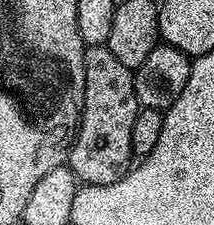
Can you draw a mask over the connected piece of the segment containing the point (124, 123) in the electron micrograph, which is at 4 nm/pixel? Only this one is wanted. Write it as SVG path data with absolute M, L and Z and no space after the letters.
M106 45L85 50L85 97L79 129L67 153L67 163L76 180L86 185L113 185L133 166L133 121L141 110L135 92L132 68L121 65Z

